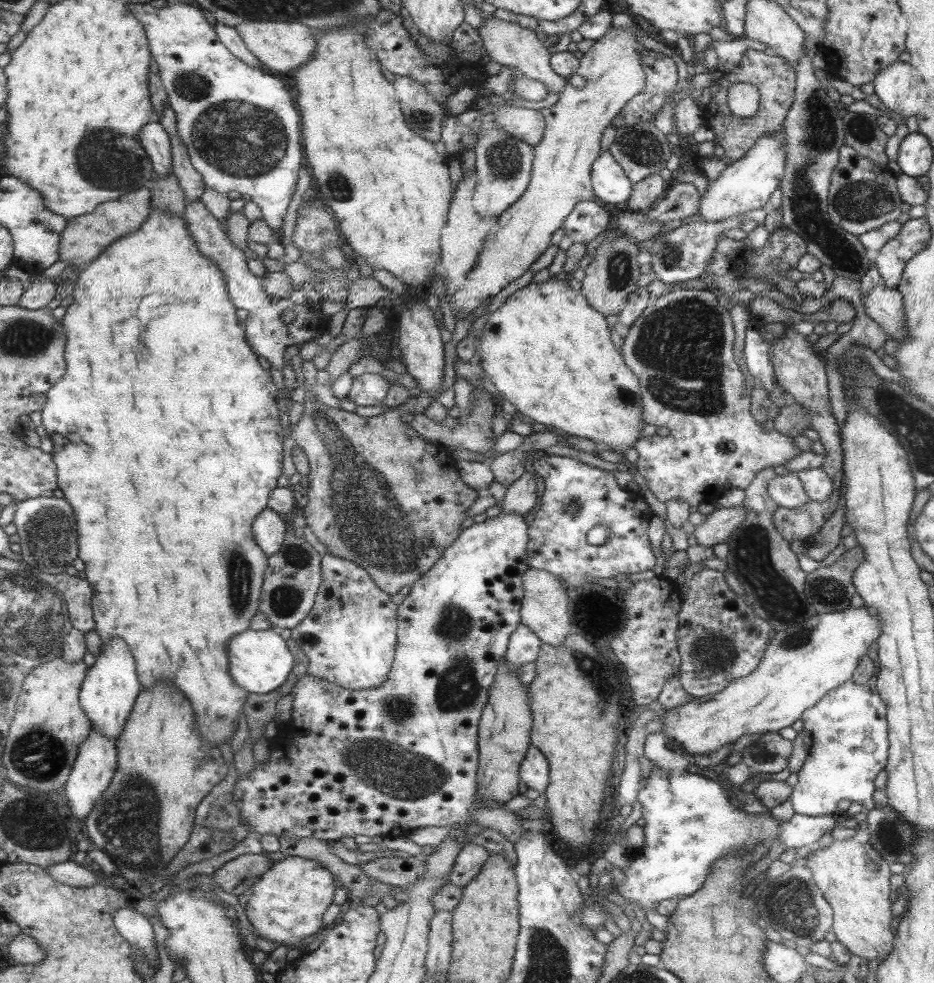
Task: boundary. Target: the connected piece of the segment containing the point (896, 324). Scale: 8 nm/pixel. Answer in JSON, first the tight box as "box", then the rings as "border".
{"box":[862,282,907,341],"border":[[[882,282],[874,286],[862,299],[864,310],[883,332],[894,341],[903,337],[901,329],[907,324],[902,312],[902,296],[896,287],[887,288]]]}

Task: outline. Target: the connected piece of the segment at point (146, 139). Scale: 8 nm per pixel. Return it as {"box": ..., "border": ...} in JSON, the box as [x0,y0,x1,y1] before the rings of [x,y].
{"box":[139,119,172,176],"border":[[[154,119],[141,127],[139,141],[148,153],[156,176],[167,176],[172,173],[169,135],[157,120]]]}

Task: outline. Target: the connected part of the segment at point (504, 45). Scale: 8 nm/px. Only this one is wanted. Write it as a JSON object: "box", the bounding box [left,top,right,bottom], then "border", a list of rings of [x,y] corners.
{"box":[477,17,567,95],"border":[[[483,17],[483,25],[477,31],[481,40],[484,40],[483,48],[488,52],[490,60],[494,60],[500,66],[514,68],[529,77],[531,80],[539,80],[547,85],[549,94],[559,95],[565,86],[567,79],[553,72],[551,67],[551,53],[541,41],[535,37],[535,30],[522,28],[518,23],[504,21],[493,17]]]}

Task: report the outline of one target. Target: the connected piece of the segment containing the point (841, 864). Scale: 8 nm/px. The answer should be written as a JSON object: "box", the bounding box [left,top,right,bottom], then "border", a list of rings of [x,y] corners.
{"box":[805,838,895,965],"border":[[[847,838],[842,841],[833,840],[829,847],[819,849],[818,846],[812,847],[812,851],[805,857],[807,867],[812,874],[812,879],[817,888],[824,894],[826,901],[832,908],[832,923],[830,931],[835,934],[836,941],[843,944],[849,953],[859,957],[861,962],[868,961],[875,965],[885,961],[885,957],[893,950],[895,934],[891,928],[891,900],[889,900],[889,864],[885,862],[884,857],[872,847],[871,844],[853,842],[853,839]]]}

